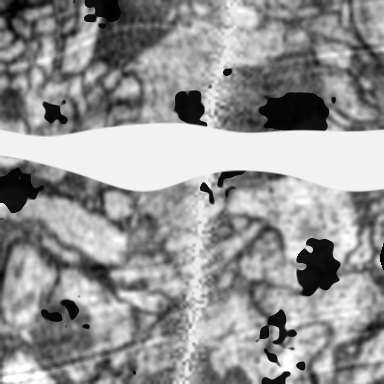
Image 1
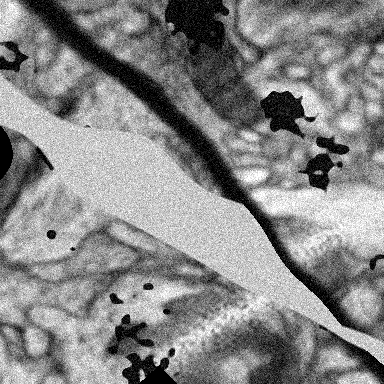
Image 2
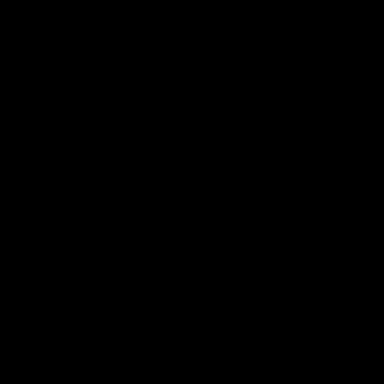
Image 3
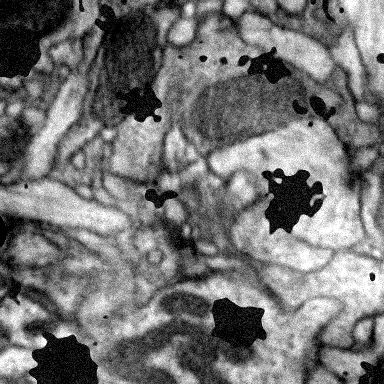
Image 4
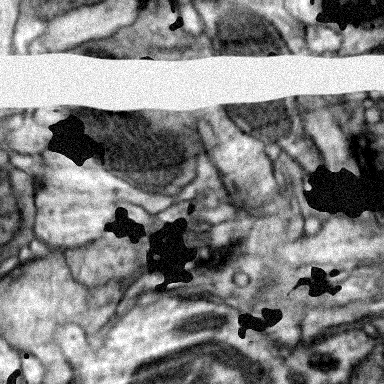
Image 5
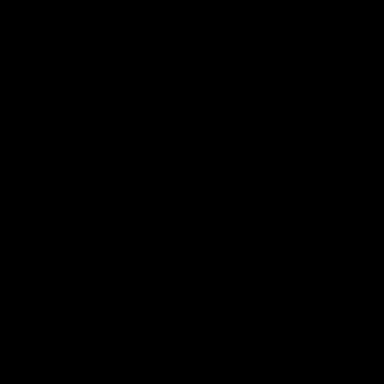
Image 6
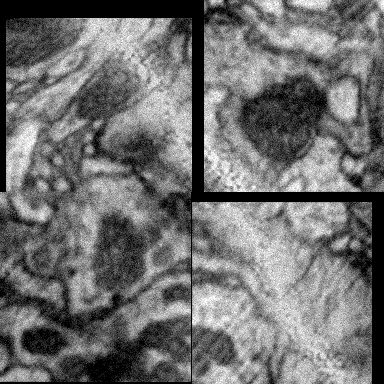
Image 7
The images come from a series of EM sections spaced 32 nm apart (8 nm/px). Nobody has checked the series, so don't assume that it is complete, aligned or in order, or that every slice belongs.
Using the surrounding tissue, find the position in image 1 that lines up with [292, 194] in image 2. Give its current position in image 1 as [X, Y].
[84, 216]

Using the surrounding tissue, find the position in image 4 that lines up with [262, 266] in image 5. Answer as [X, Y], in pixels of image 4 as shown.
[135, 238]

